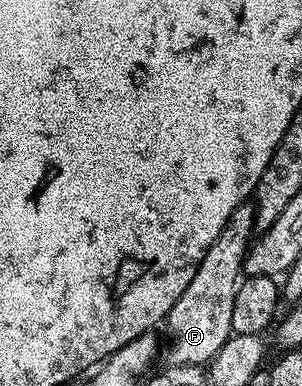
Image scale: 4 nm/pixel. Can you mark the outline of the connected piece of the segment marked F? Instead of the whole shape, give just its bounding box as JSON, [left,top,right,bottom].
[164,201,255,367]

